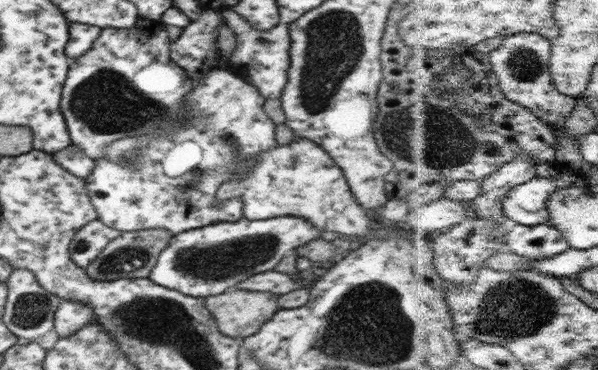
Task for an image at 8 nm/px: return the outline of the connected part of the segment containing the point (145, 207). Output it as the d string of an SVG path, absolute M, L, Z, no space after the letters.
M214 68L186 95L184 105L188 109L186 124L171 135L159 130L131 137L123 137L109 143L105 157L97 159L91 175L85 178L89 199L99 221L121 232L160 229L172 235L217 223L237 221L243 218L243 200L220 200L216 193L219 186L234 177L244 179L251 160L262 151L277 146L276 123L265 113L266 99L258 89L233 71Z

